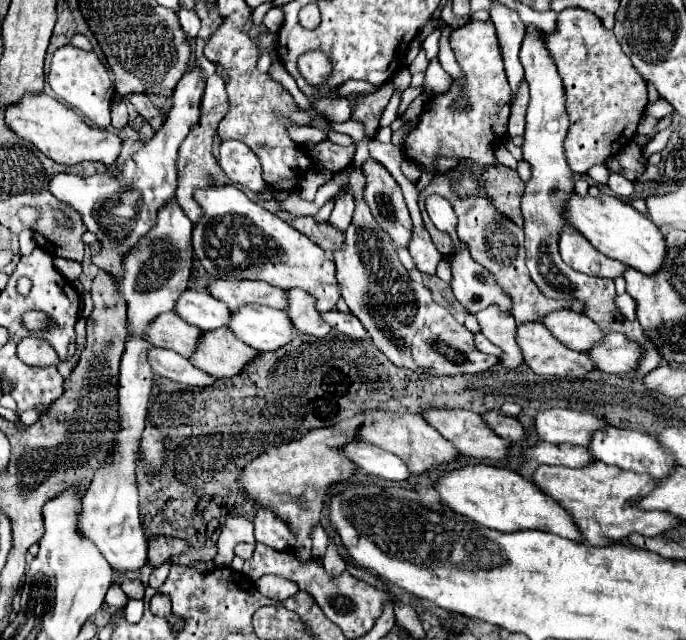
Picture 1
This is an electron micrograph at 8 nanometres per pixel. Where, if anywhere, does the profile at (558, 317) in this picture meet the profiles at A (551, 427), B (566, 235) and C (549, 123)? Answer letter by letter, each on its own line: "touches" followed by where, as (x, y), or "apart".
A: apart
B: apart
C: touches (593, 322)

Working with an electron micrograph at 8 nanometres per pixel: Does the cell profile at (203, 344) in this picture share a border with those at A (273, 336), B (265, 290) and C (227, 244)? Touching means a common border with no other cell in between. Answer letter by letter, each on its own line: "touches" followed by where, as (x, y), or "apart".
A: touches (240, 340)
B: apart
C: apart

